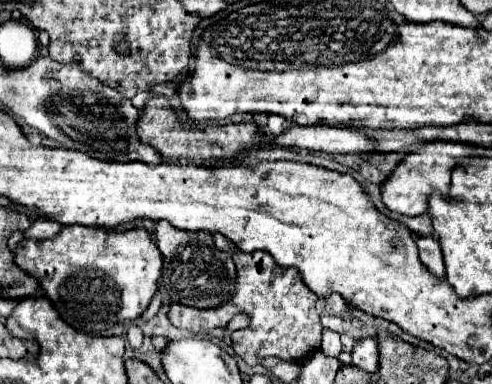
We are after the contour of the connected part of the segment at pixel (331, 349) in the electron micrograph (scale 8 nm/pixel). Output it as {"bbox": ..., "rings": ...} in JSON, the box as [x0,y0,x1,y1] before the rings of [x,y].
{"bbox":[320,329,342,357],"rings":[[[324,329],[322,331],[322,345],[320,349],[326,353],[326,355],[332,355],[332,357],[338,357],[338,353],[342,351],[340,349],[340,335],[332,329]]]}

